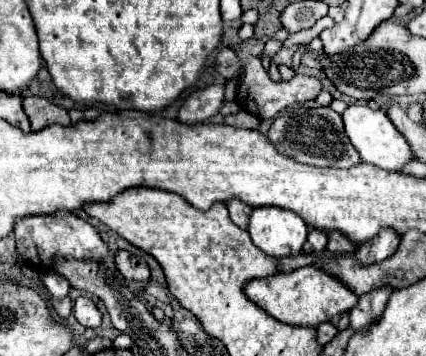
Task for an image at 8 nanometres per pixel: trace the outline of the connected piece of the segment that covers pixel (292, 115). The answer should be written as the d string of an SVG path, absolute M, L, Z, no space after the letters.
M290 107L274 119L268 131L268 139L282 155L292 157L300 163L338 169L346 169L360 163L358 151L344 133L342 115L336 113L332 107Z

